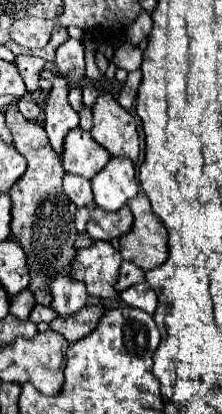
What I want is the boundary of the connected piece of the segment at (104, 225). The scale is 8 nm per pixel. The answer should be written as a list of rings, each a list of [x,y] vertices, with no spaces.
[[[122,206],[118,212],[104,212],[102,208],[92,208],[86,232],[94,242],[98,240],[116,240],[132,228],[132,212],[128,206]]]

